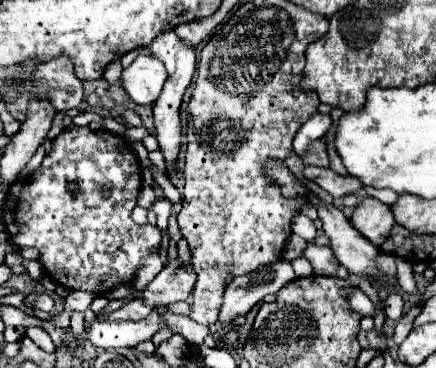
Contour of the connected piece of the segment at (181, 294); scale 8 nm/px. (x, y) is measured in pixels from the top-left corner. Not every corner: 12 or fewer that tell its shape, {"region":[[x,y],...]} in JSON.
{"region":[[172,260],[140,292],[146,306],[186,300],[196,272]]}

